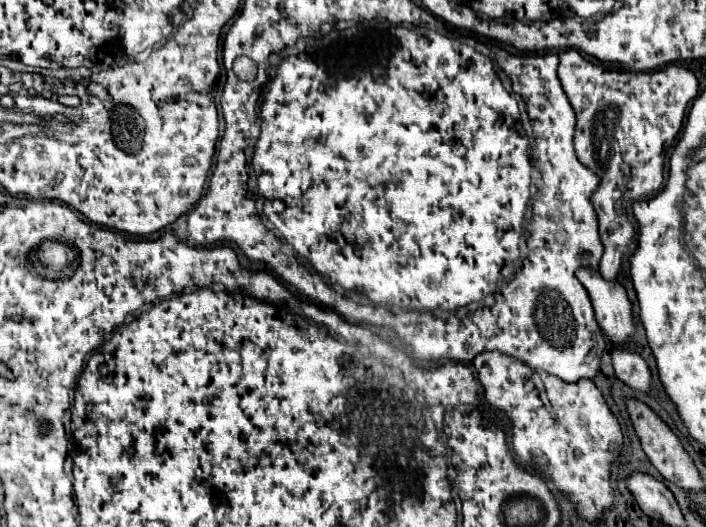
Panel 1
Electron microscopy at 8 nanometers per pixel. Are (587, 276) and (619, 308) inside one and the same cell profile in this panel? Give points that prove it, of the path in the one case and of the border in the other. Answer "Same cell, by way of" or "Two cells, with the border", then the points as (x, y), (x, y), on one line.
Same cell, by way of (603, 292)

